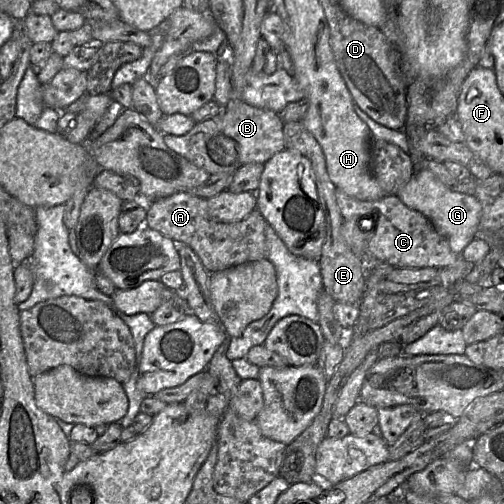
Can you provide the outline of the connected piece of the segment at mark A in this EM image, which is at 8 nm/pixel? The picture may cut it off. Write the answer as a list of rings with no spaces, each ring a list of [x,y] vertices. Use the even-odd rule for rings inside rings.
[[[178,192],[151,201],[145,225],[163,235],[188,244],[209,273],[267,257],[266,220],[256,208],[237,222],[219,222],[211,218],[207,199],[191,192]]]

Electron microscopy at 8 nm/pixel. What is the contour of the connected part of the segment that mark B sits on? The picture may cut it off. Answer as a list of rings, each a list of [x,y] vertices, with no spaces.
[[[243,100],[230,101],[228,108],[214,117],[197,122],[184,135],[163,134],[166,145],[177,154],[189,160],[195,166],[210,174],[219,172],[234,172],[243,165],[250,163],[265,163],[277,152],[283,150],[285,139],[281,115],[268,109],[257,108]]]

